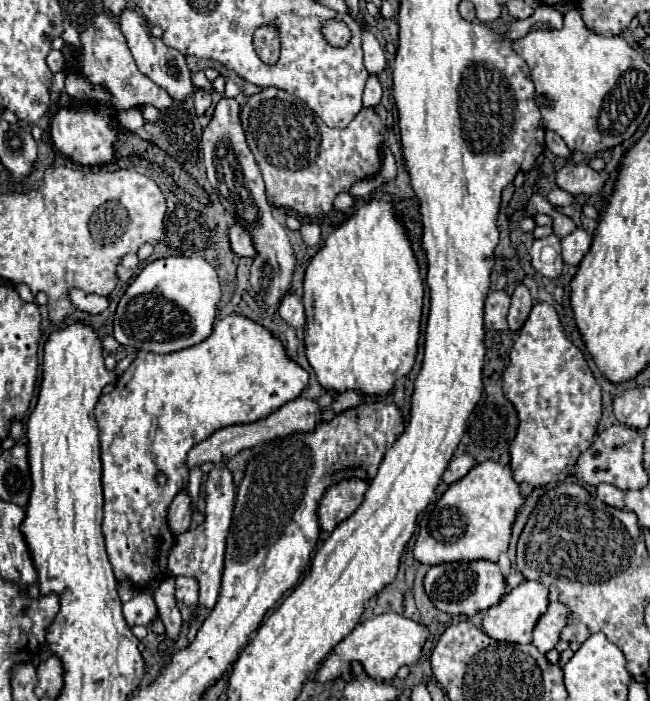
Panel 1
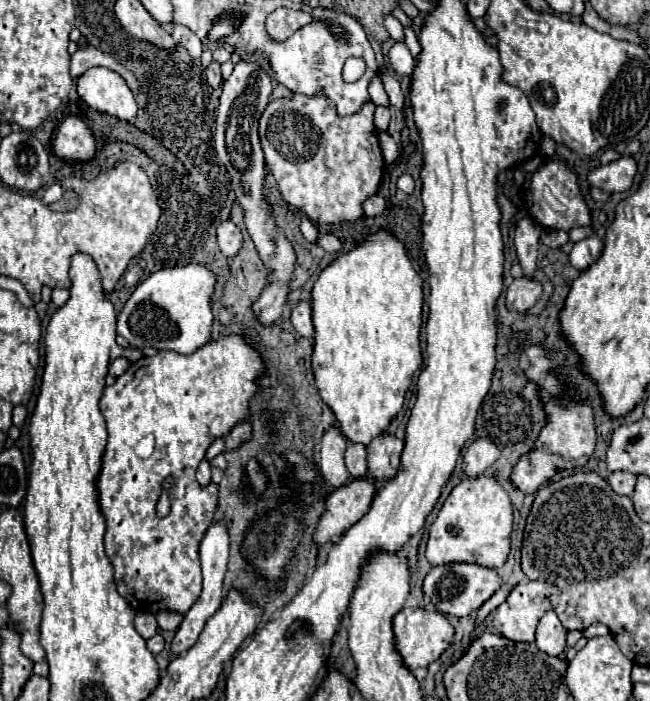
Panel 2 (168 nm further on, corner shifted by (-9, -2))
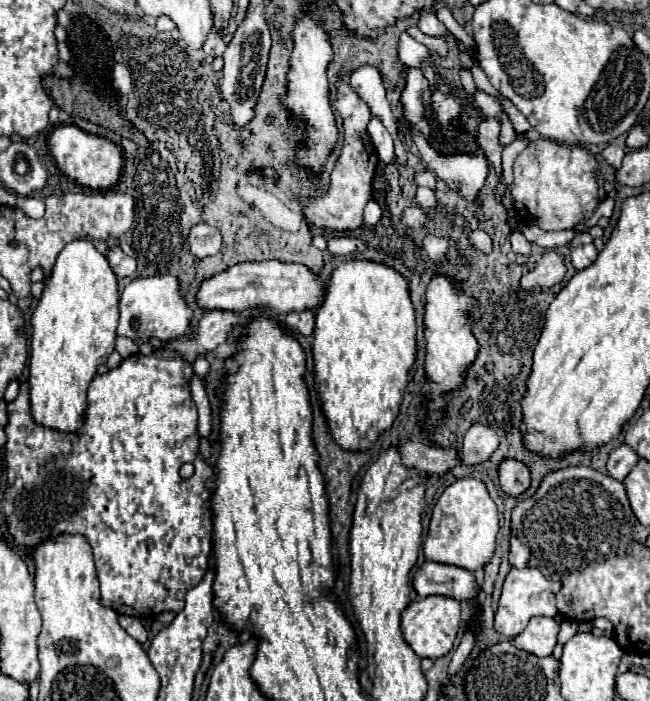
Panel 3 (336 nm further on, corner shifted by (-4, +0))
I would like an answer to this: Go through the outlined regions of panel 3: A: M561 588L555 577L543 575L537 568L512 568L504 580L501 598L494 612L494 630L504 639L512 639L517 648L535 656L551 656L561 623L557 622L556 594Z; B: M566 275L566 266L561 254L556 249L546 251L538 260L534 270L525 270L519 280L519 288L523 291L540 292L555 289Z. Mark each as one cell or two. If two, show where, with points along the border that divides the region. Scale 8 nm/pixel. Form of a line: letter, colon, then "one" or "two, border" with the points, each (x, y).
A: two, border (552, 617), (534, 615), (528, 620), (526, 626), (512, 639)
B: one

